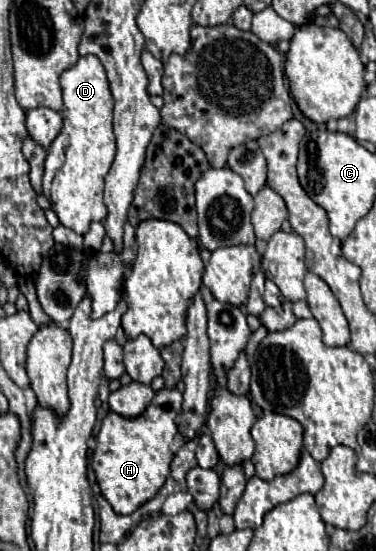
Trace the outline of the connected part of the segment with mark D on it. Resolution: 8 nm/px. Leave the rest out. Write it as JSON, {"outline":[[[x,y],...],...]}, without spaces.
{"outline":[[[93,55],[81,57],[77,65],[61,75],[63,89],[63,129],[49,147],[43,173],[43,195],[49,199],[51,209],[57,213],[61,225],[83,235],[89,231],[91,221],[103,221],[107,207],[103,203],[105,175],[115,157],[113,135],[113,97],[109,91],[107,75],[101,61]]]}

